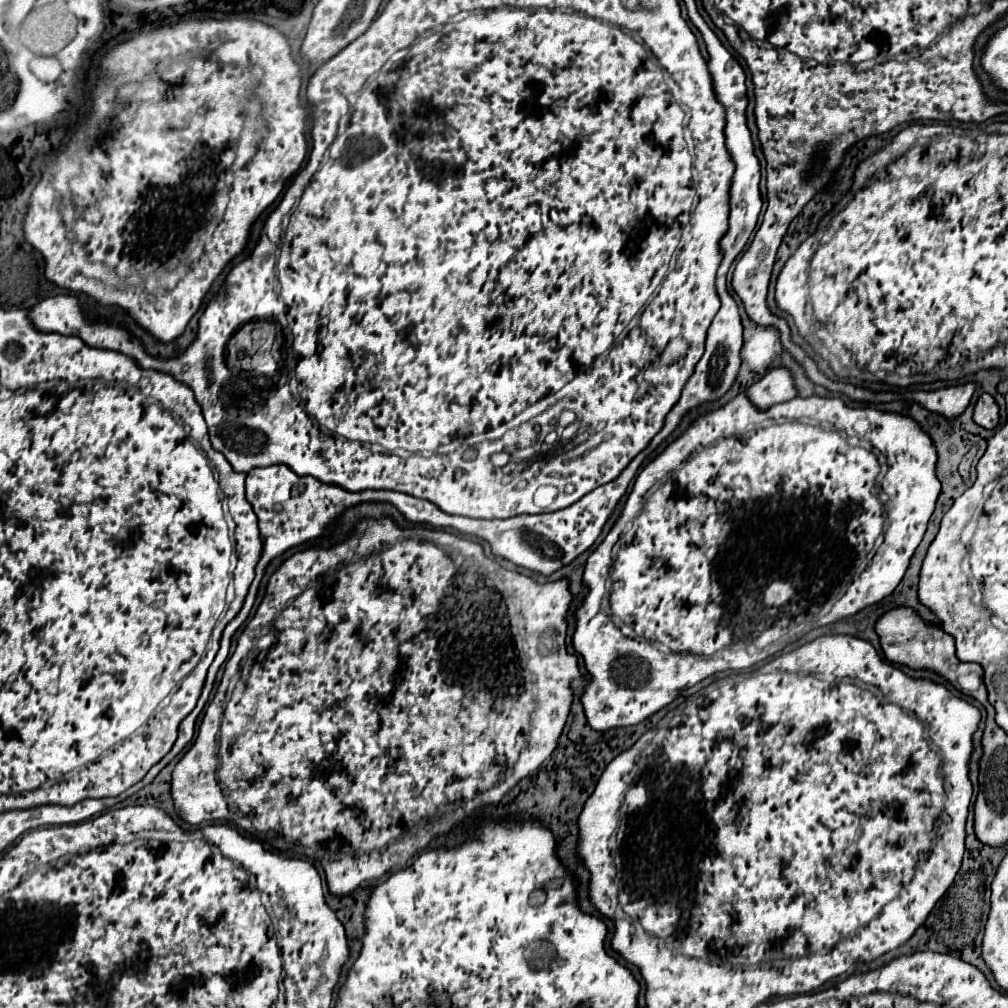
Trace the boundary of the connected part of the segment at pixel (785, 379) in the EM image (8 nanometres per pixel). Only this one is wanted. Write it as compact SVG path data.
M774 367L750 387L748 395L754 405L758 405L760 409L768 409L776 403L796 397L798 389L794 383L794 375L788 367Z

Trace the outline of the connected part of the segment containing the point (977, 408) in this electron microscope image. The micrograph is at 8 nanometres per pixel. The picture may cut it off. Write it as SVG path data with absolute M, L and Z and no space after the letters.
M988 393L978 397L974 405L974 421L986 429L994 429L998 425L998 405Z

